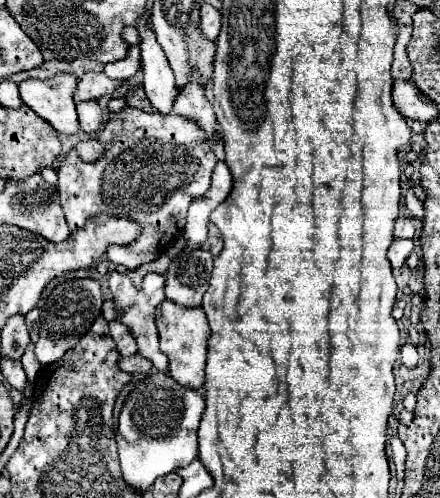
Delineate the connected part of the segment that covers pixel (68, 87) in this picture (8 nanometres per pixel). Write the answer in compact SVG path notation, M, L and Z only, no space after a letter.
M62 73L52 79L26 79L20 83L22 103L48 121L58 133L76 135L80 131L76 115L76 77Z

